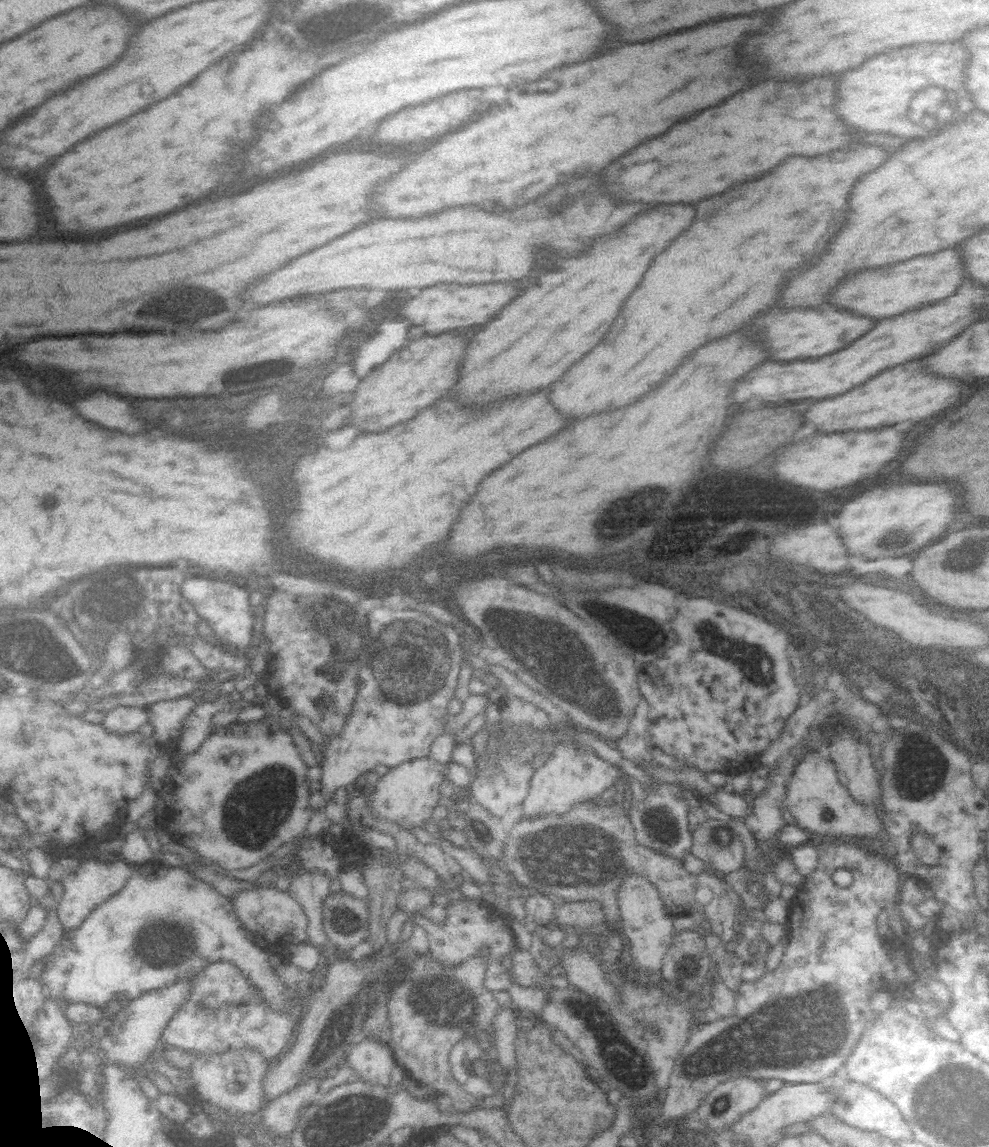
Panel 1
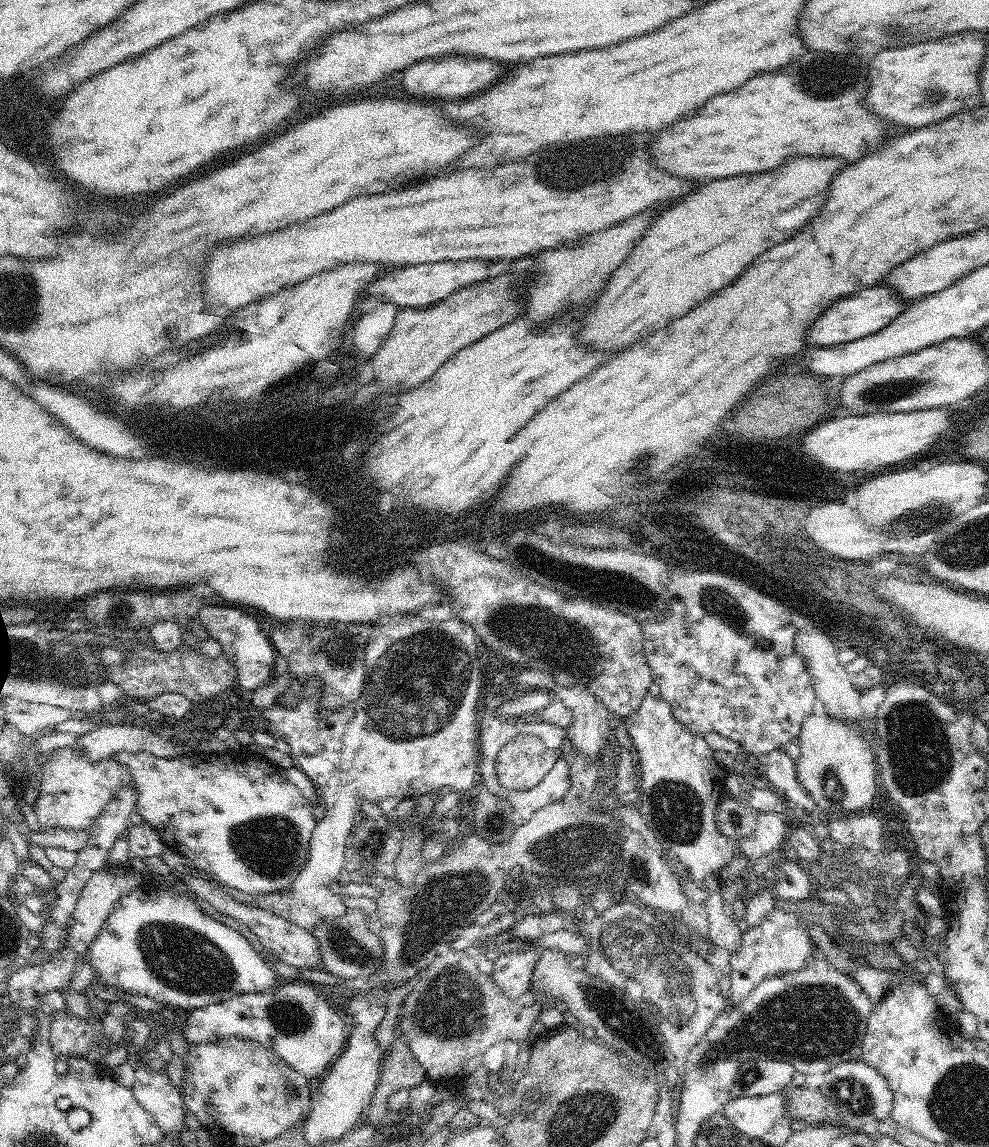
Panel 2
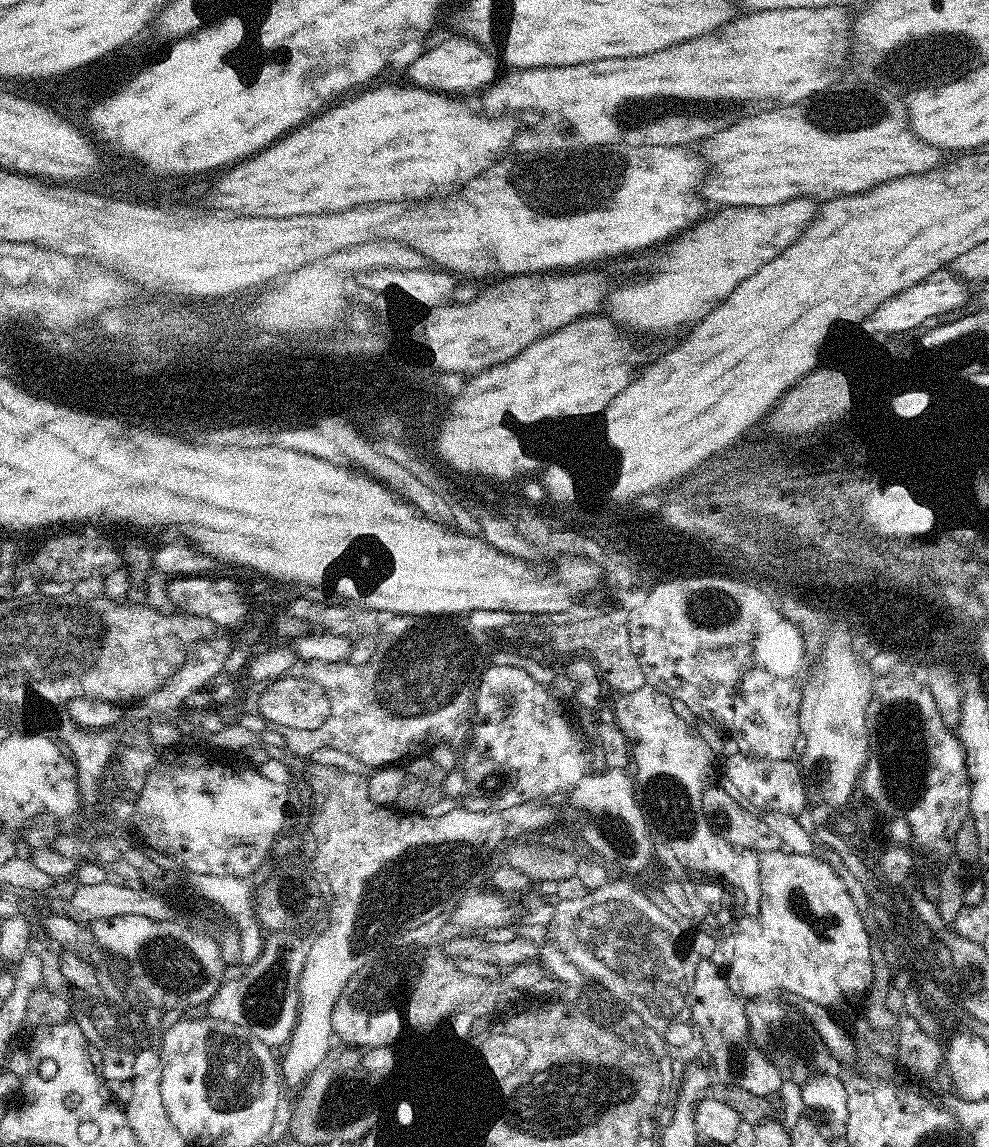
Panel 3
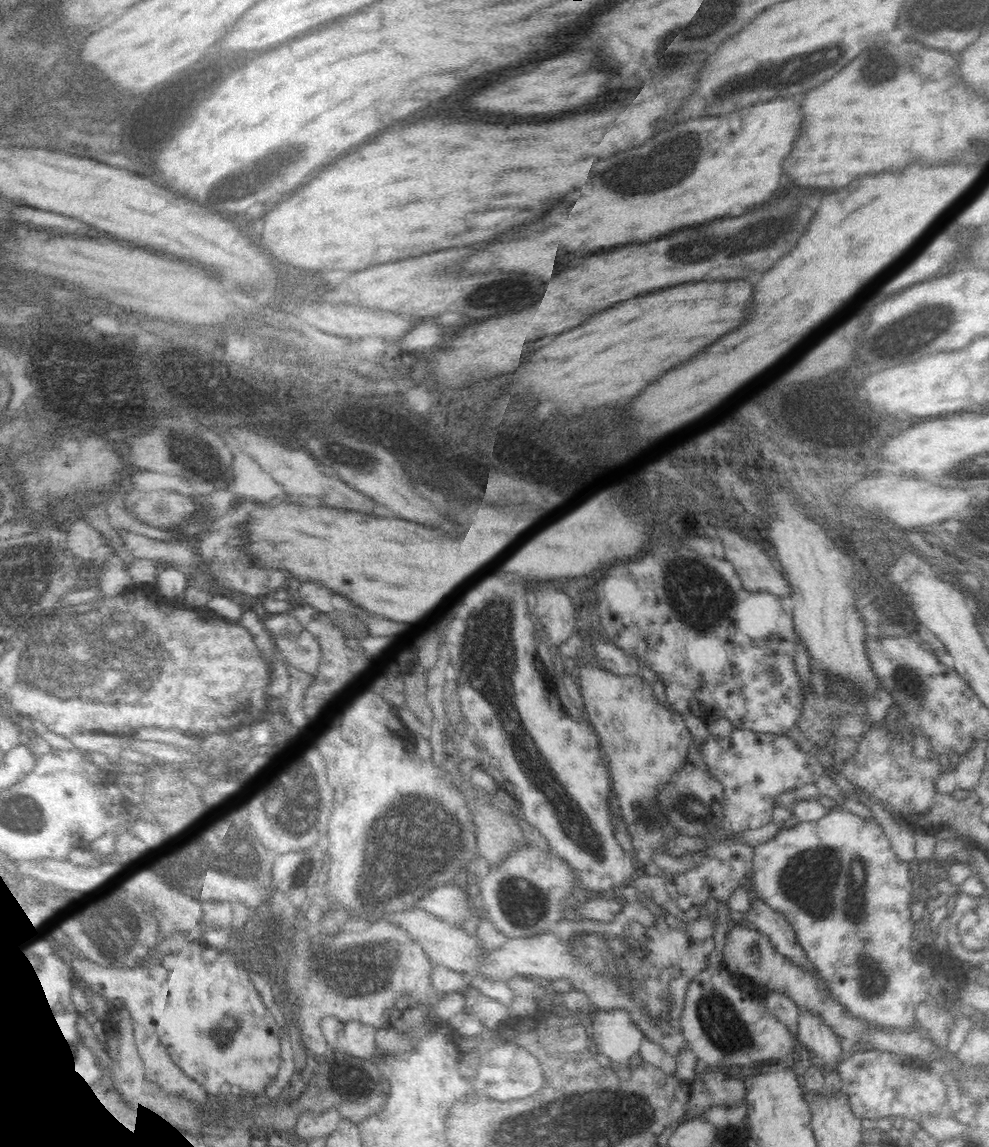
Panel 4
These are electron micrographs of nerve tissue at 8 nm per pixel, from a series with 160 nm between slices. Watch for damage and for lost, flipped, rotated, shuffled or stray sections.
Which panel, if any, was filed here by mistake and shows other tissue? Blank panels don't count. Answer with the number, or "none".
none

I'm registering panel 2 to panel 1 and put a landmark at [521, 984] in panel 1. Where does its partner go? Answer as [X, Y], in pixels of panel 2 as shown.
[547, 985]

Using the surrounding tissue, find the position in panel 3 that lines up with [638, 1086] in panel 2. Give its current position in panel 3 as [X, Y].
[629, 1077]

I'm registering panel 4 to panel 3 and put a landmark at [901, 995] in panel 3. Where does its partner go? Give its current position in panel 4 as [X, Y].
[909, 944]

